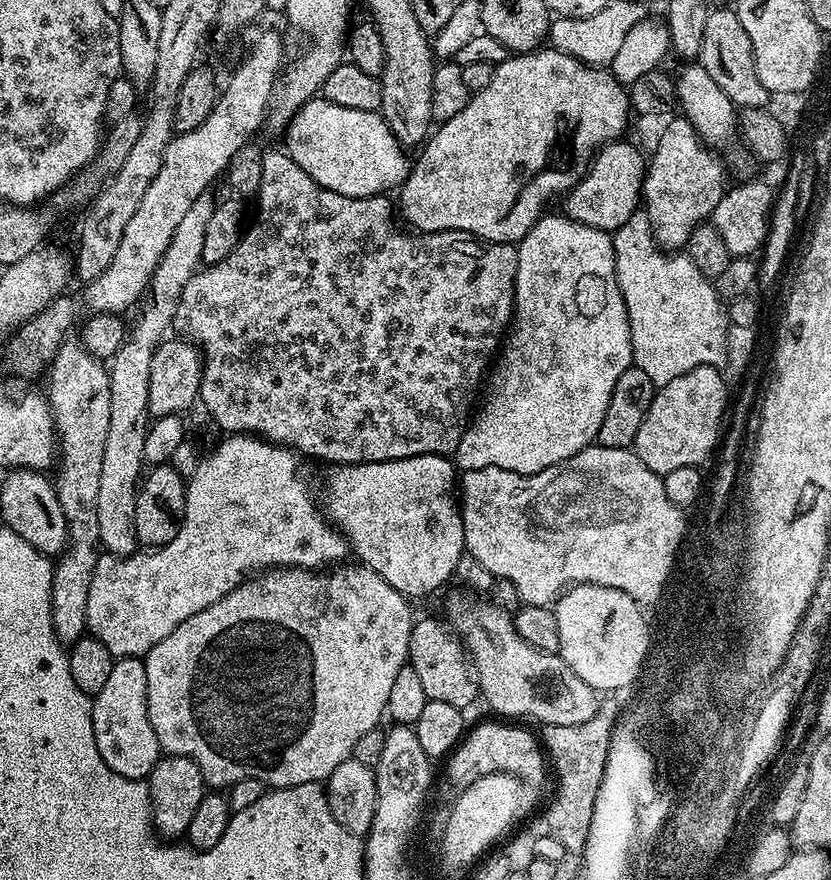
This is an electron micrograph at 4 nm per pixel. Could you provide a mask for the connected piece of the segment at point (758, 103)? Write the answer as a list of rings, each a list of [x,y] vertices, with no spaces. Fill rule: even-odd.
[[[713,7],[709,11],[706,30],[702,30],[702,50],[698,63],[704,67],[706,74],[710,74],[710,78],[714,78],[714,82],[718,82],[718,86],[722,86],[726,98],[730,98],[737,109],[769,107],[770,94],[766,86],[762,86],[762,78],[758,78],[750,34],[742,30],[742,22],[731,7]]]

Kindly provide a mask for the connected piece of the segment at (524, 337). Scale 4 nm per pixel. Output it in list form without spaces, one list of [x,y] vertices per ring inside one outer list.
[[[567,214],[559,215],[541,216],[518,241],[516,302],[510,331],[491,369],[483,393],[484,405],[480,413],[478,408],[471,417],[456,447],[454,463],[461,473],[501,468],[529,476],[558,462],[566,462],[566,458],[595,441],[598,426],[602,426],[602,418],[606,418],[606,406],[610,406],[614,382],[622,378],[627,368],[633,367],[630,322],[616,281],[611,235],[571,220]]]

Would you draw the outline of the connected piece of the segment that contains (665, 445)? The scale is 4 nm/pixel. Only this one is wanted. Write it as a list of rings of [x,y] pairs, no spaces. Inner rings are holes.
[[[703,364],[657,387],[650,410],[646,410],[642,426],[638,426],[634,451],[660,477],[670,474],[670,470],[682,470],[682,466],[703,465],[703,460],[717,451],[722,440],[720,419],[725,419],[730,404],[728,388],[720,371],[719,367]]]

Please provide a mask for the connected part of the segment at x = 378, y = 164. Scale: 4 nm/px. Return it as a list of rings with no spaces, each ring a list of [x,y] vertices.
[[[313,98],[307,100],[302,107],[288,121],[288,145],[286,151],[314,182],[318,182],[320,188],[334,190],[334,194],[346,194],[346,198],[366,198],[388,194],[399,189],[410,167],[410,156],[407,151],[394,138],[390,126],[384,121],[379,112],[367,112],[366,110],[349,110],[346,106],[334,106],[326,99]]]

